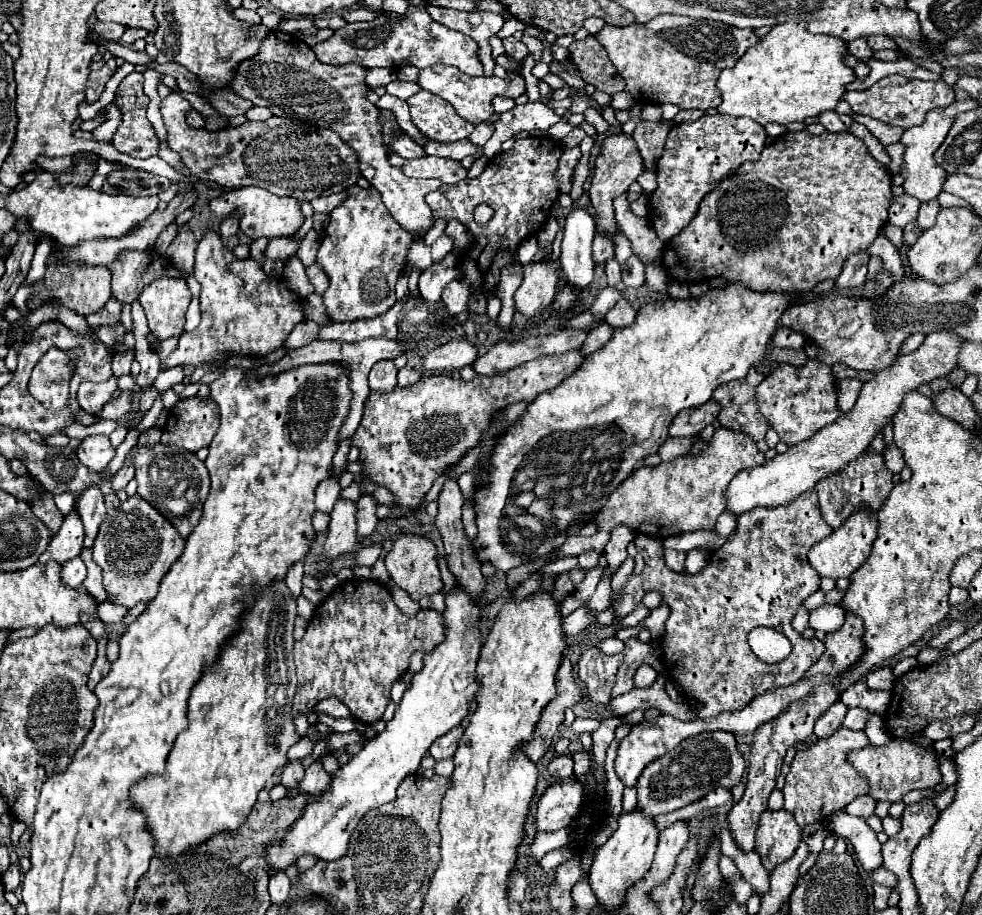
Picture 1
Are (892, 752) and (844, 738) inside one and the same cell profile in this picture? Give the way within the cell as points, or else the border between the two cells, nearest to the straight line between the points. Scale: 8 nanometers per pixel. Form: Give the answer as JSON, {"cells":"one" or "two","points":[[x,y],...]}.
{"cells":"two","points":[[869,794],[869,780],[847,761],[847,757],[851,751],[867,748],[870,744]]}

